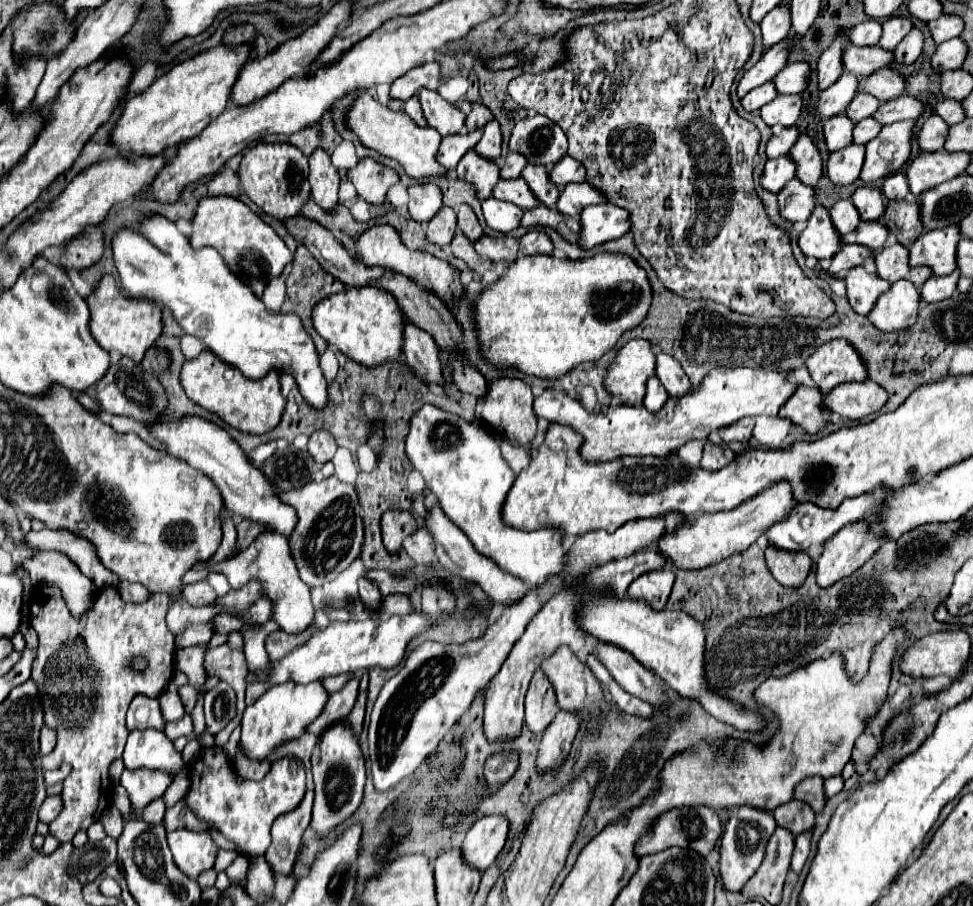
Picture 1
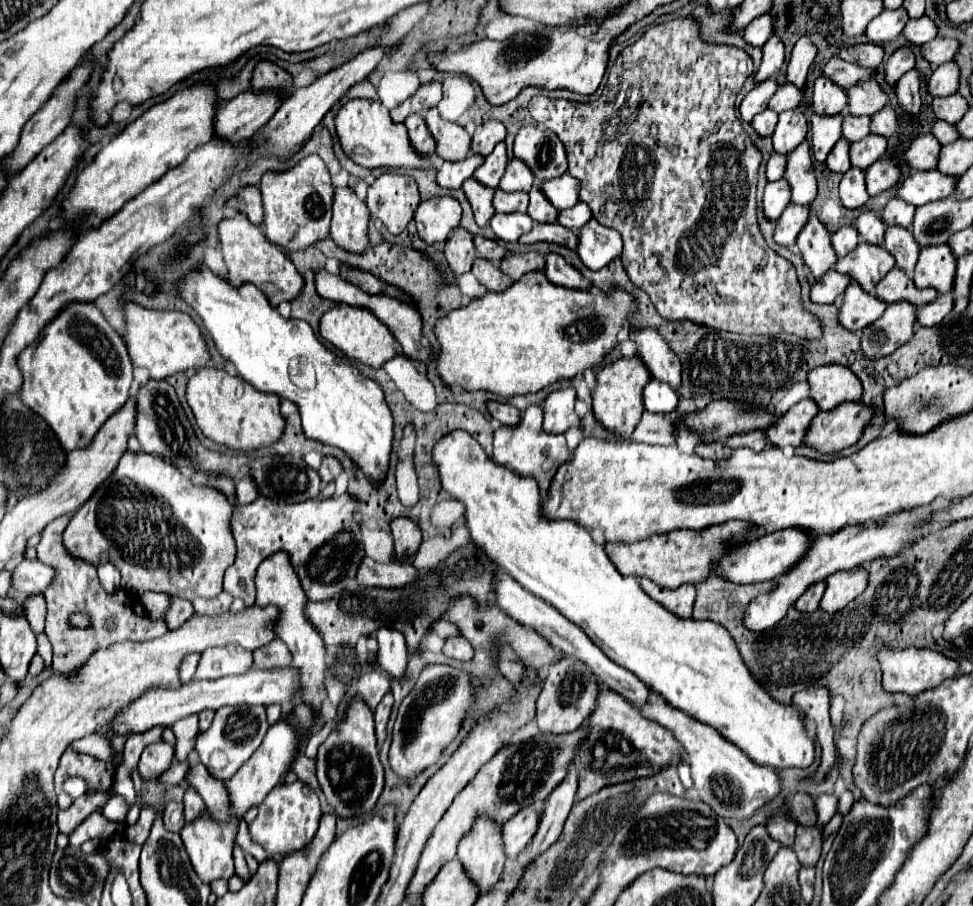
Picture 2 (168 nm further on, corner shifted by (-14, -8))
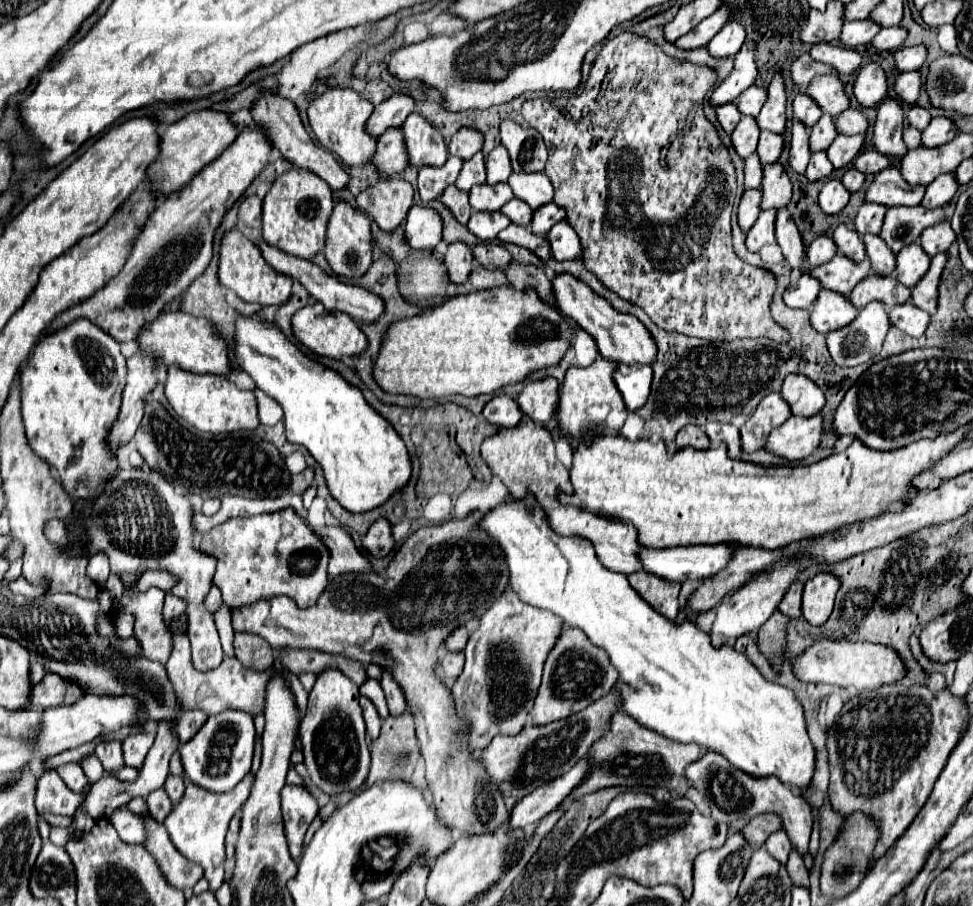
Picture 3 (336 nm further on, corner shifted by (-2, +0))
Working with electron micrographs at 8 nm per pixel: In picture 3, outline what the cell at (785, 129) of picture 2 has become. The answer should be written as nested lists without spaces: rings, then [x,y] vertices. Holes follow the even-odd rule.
[[[762,130],[762,132],[760,132],[760,142],[758,142],[760,162],[762,162],[762,164],[770,164],[770,162],[778,160],[780,154],[782,154],[782,146],[784,146],[782,134]]]

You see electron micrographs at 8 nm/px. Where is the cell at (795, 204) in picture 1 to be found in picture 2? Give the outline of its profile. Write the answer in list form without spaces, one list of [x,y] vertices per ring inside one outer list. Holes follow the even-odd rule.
[[[790,204],[782,212],[782,216],[776,220],[776,230],[774,230],[774,242],[778,246],[792,246],[796,242],[798,232],[808,220],[808,208],[806,206],[796,206]]]

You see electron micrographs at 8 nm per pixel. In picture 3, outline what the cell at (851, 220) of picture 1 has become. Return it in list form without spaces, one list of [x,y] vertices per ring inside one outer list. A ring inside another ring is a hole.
[[[826,234],[816,236],[816,240],[808,246],[808,262],[812,266],[820,266],[820,264],[828,262],[832,256],[836,256],[836,244]]]

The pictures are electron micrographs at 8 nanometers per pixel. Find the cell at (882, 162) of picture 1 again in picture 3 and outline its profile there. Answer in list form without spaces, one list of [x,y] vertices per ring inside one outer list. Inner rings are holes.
[[[856,168],[846,170],[846,172],[844,172],[844,176],[842,176],[842,184],[844,184],[850,192],[860,190],[864,182],[866,182],[866,174],[864,174],[864,172],[860,172],[860,170],[856,170]]]

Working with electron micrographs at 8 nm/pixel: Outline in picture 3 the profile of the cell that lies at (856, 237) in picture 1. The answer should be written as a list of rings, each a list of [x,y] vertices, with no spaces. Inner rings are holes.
[[[834,256],[830,262],[816,266],[810,274],[814,274],[814,278],[818,278],[822,282],[824,288],[830,288],[838,294],[850,296],[852,288],[870,274],[870,260],[862,260],[862,262],[854,262],[848,256]]]

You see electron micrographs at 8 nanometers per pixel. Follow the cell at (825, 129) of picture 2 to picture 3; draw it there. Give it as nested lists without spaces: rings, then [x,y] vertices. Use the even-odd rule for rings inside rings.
[[[794,120],[792,142],[790,142],[790,166],[798,174],[804,174],[804,170],[808,166],[808,160],[810,160],[808,138],[810,138],[810,130],[800,120]]]

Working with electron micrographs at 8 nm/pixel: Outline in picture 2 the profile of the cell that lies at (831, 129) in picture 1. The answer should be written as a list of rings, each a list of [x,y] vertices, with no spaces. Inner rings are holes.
[[[838,140],[838,144],[832,148],[830,156],[826,158],[826,168],[828,168],[830,172],[840,172],[840,174],[844,174],[844,172],[850,168],[848,148],[850,148],[850,142]]]

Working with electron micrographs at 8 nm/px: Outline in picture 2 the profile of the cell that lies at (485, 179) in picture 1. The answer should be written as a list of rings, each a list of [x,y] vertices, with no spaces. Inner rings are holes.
[[[474,178],[466,180],[466,184],[462,184],[462,190],[474,210],[474,220],[476,222],[486,222],[490,220],[490,216],[494,216],[494,206],[492,206],[492,196],[494,196],[494,190],[482,186],[480,182],[476,184]]]

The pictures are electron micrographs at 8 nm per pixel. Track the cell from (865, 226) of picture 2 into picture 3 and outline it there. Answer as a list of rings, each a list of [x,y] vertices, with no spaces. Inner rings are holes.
[[[838,224],[832,232],[832,238],[834,238],[840,254],[850,256],[852,260],[864,260],[866,258],[866,248],[862,244],[862,238],[852,226]]]

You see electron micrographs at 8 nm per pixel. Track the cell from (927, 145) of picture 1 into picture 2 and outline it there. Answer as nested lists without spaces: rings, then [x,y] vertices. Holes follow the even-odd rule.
[[[924,134],[918,136],[908,150],[904,152],[904,164],[910,166],[912,170],[934,170],[938,164],[938,152],[940,152],[940,144],[932,134]]]

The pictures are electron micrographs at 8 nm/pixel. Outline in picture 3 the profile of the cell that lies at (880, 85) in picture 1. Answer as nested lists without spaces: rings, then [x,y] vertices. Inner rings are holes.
[[[826,74],[826,76],[816,76],[814,84],[806,90],[810,98],[818,102],[822,112],[830,116],[842,114],[846,108],[850,108],[850,98],[844,90],[844,82],[836,74]]]

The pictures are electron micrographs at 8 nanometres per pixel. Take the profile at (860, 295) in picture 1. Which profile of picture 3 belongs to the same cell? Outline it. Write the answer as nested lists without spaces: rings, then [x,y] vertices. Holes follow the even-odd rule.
[[[822,288],[814,304],[814,310],[810,314],[810,322],[814,324],[814,328],[818,328],[818,332],[828,334],[832,330],[844,328],[856,316],[858,316],[858,308],[846,296]]]

